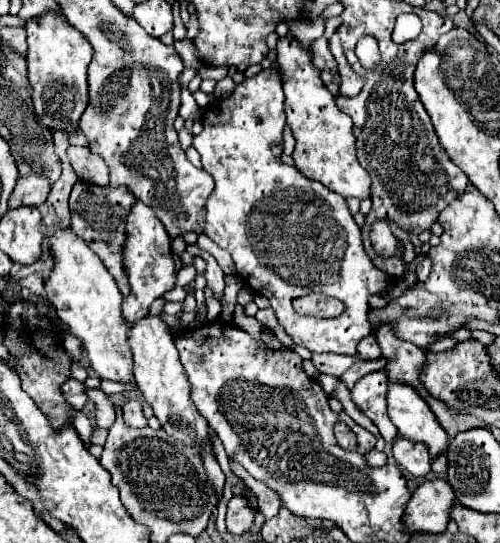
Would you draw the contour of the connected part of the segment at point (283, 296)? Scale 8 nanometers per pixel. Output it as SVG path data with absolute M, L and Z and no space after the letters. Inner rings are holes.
M265 69L265 71L257 73L257 75L251 77L251 79L245 79L241 85L235 87L235 91L233 91L229 97L213 99L213 101L207 105L205 115L203 115L203 131L201 131L197 137L193 137L193 147L195 147L197 153L201 155L201 165L203 165L203 169L205 169L205 171L213 177L213 181L215 181L215 189L213 189L213 193L211 193L209 201L207 201L207 223L205 223L207 231L205 231L205 235L207 235L211 241L215 241L221 249L227 249L227 251L231 253L235 265L237 265L239 277L241 277L245 283L249 283L251 289L255 289L255 293L265 295L265 297L271 301L271 307L273 307L273 311L275 311L275 315L277 315L279 325L285 329L287 335L293 337L295 345L307 347L309 351L315 351L315 353L355 355L357 343L359 343L363 337L367 337L369 333L373 333L373 327L371 327L371 321L369 321L369 305L367 305L369 297L375 295L375 293L385 293L387 297L397 299L397 297L403 295L411 285L417 283L417 277L415 277L415 273L405 273L403 279L401 279L399 283L389 281L389 279L385 277L385 273L381 273L381 271L371 263L371 259L367 257L367 253L365 253L365 249L363 249L363 241L361 241L361 231L359 231L357 223L353 221L353 217L351 217L351 213L349 213L349 209L347 209L347 201L345 201L341 195L333 193L331 189L327 189L325 185L321 185L319 181L311 181L311 179L303 177L293 165L281 163L281 153L283 153L283 127L285 127L285 123L287 123L287 121L285 121L283 81L281 81L281 73L279 73L277 69ZM307 293L325 293L325 295L331 295L331 297L341 299L343 305L345 305L343 315L336 319L328 319L328 321L325 321L328 325L313 325L313 319L309 321L311 325L307 325L307 317L299 317L299 315L295 313L293 305L291 305L291 301L293 301L295 297L307 295Z

